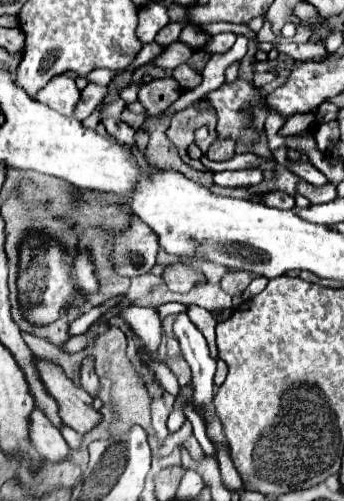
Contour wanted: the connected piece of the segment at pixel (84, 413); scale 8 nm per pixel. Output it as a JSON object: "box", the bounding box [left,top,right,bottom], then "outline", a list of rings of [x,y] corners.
{"box":[33,357,101,433],"outline":[[[33,357],[33,361],[43,387],[47,393],[51,393],[51,397],[55,397],[59,405],[59,417],[63,417],[63,423],[67,423],[77,433],[93,429],[101,419],[101,415],[91,409],[93,397],[87,391],[81,391],[71,379],[67,379],[65,371],[57,363],[39,357]]]}

